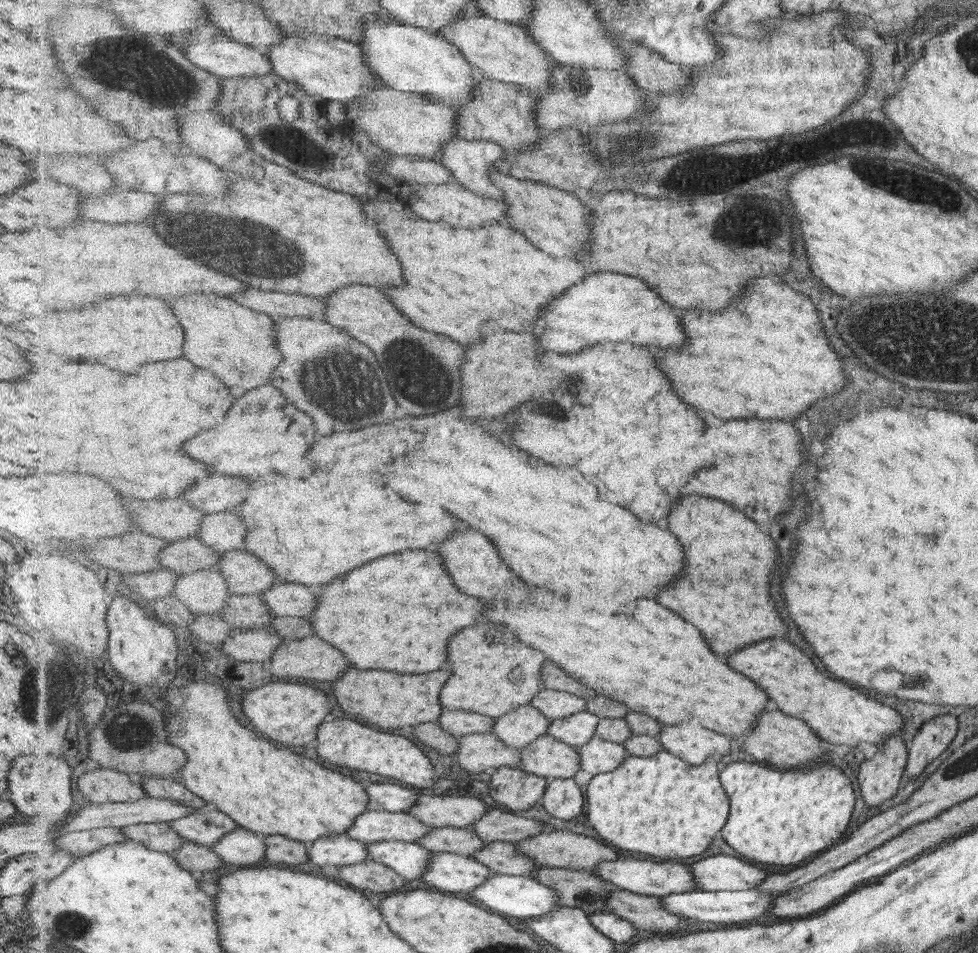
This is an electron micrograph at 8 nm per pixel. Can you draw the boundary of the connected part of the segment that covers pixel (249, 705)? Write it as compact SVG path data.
M274 680L267 685L259 687L243 702L243 710L253 726L257 726L259 732L273 740L281 740L285 744L309 744L317 738L319 726L329 716L327 708L329 696L313 686L305 684L282 683Z

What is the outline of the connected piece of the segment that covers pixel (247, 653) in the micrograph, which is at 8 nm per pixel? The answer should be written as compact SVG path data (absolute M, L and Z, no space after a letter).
M234 629L231 637L221 644L221 648L237 662L267 663L285 642L287 641L277 636L277 632L273 634L267 629Z

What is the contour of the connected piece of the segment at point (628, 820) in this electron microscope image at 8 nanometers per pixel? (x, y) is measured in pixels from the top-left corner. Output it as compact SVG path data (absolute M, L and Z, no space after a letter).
M665 750L649 758L630 754L619 768L594 775L591 779L586 790L587 820L599 836L613 842L612 845L617 844L621 850L672 860L703 854L715 841L717 832L728 823L729 808L732 808L728 792L720 781L717 762L718 757L710 756L697 766Z

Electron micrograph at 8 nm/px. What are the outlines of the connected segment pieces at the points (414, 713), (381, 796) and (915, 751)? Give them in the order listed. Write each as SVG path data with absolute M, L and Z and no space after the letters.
M348 670L339 682L335 682L335 698L345 712L362 716L369 724L377 724L383 730L417 726L425 722L438 722L444 714L441 690L451 678L451 670L437 670L431 674L395 674L385 670Z
M367 783L371 807L389 812L408 812L408 808L415 806L422 794L415 794L412 789L389 783Z
M936 715L916 730L908 750L908 763L905 764L906 780L919 776L925 770L925 766L949 746L957 732L955 716L957 715Z

